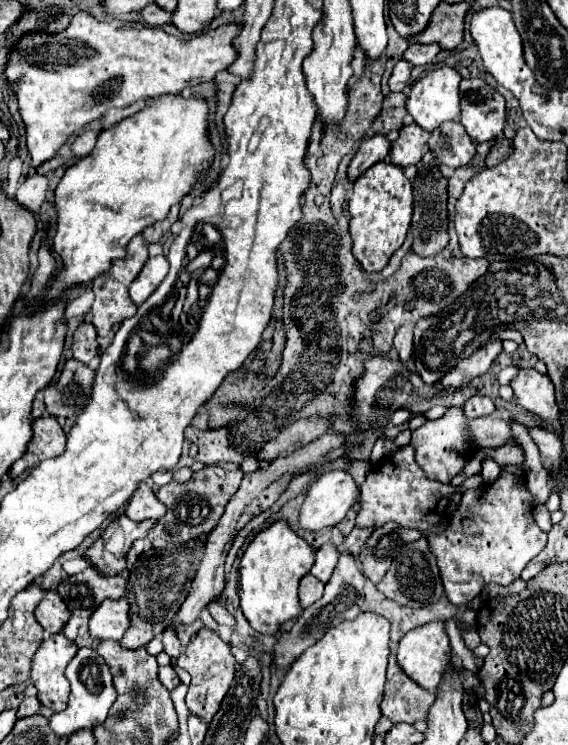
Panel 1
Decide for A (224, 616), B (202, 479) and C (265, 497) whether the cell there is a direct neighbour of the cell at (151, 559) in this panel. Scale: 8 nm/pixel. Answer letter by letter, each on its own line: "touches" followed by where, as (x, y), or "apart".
A: apart
B: touches (179, 543)
C: touches (190, 583)

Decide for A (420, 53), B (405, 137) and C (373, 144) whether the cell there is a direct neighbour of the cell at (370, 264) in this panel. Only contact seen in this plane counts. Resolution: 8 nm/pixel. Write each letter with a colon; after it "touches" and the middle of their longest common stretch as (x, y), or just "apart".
A: apart
B: touches (395, 164)
C: touches (369, 167)

